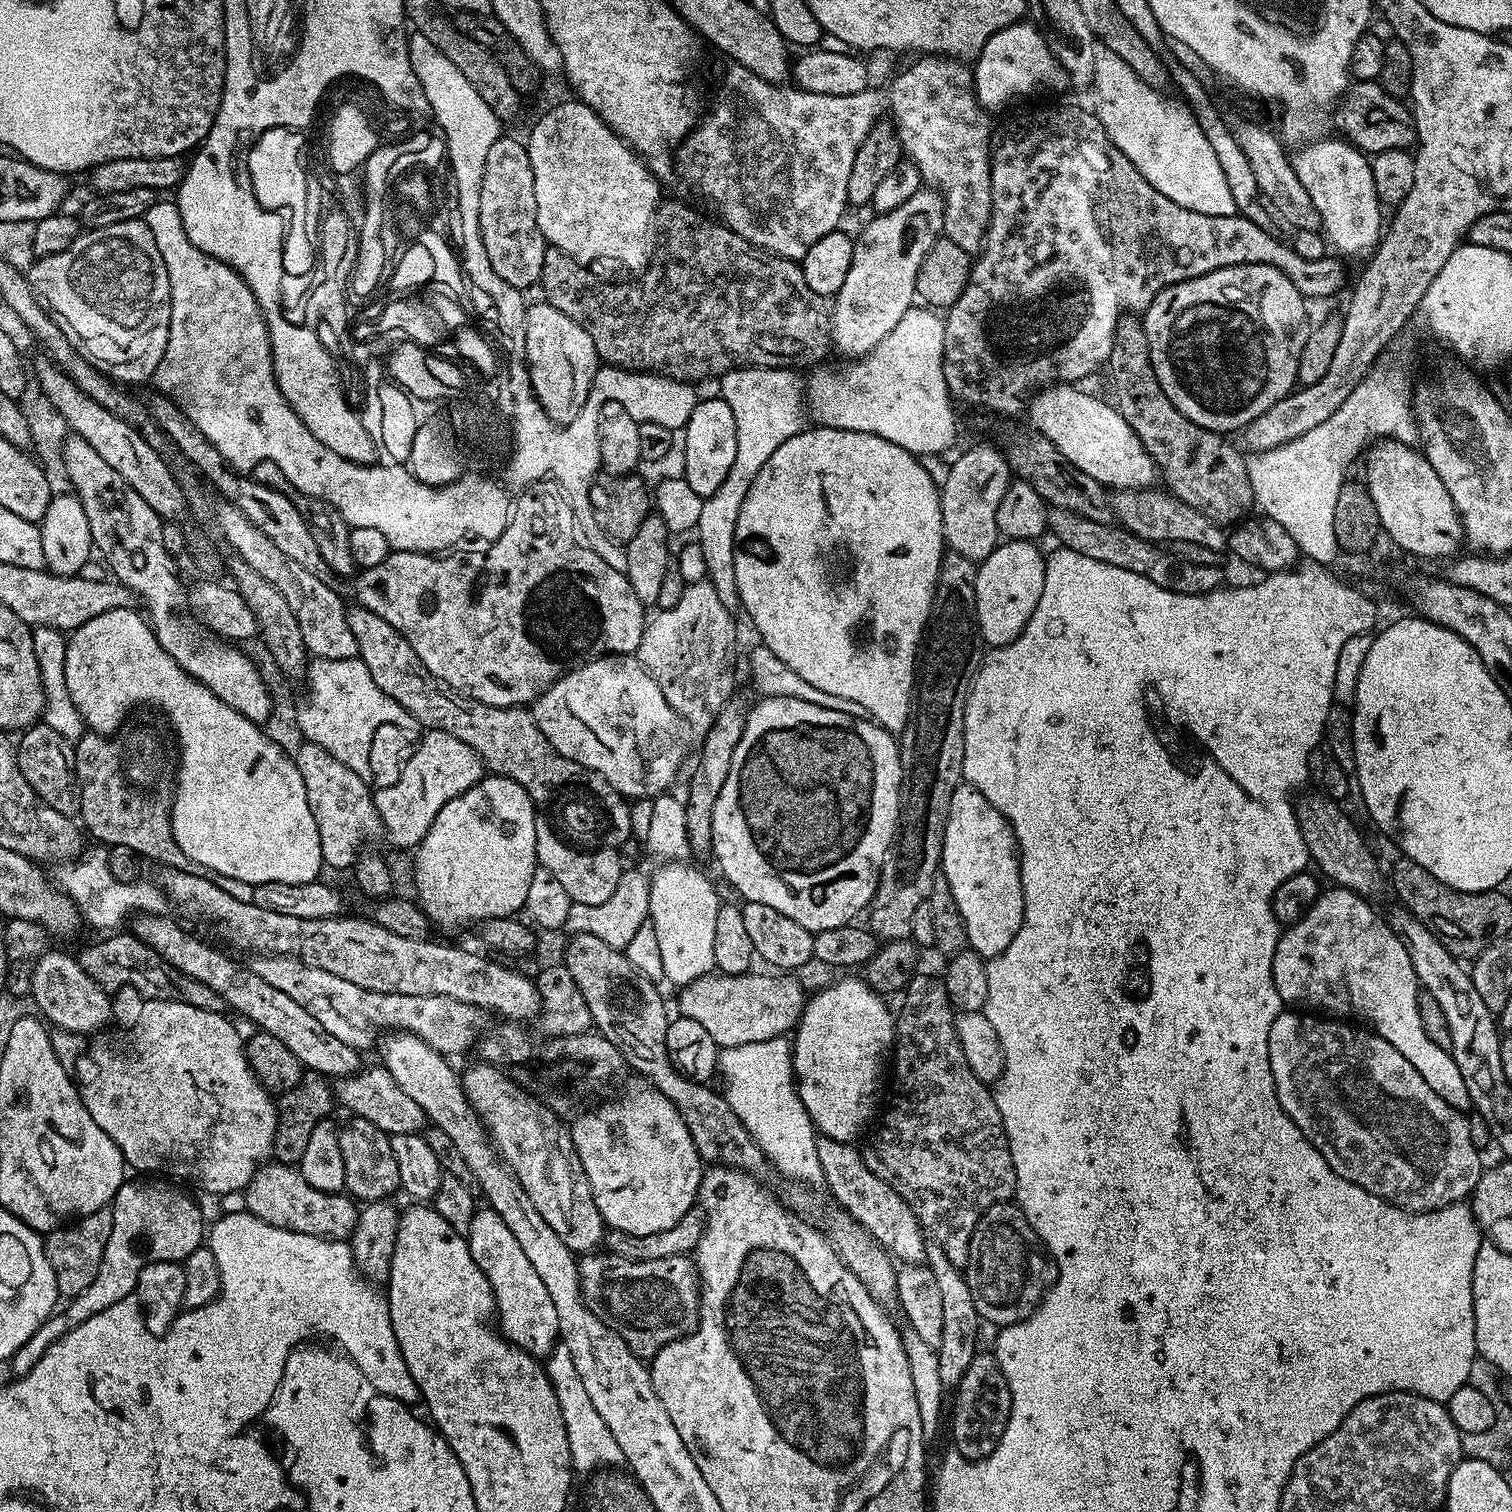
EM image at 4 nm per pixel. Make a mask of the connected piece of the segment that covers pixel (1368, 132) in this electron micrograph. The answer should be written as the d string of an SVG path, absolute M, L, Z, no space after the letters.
M1378 82L1353 83L1339 101L1334 120L1335 116L1341 130L1345 132L1341 133L1365 154L1375 154L1391 148L1407 149L1416 138L1416 123L1412 121L1409 105L1386 94Z

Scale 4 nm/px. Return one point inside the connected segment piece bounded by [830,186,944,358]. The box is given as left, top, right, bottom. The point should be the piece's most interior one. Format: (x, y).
(880, 286)

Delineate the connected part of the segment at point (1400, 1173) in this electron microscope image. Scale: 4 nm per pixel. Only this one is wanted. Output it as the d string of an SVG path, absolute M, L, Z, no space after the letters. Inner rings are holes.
M1296 1010L1281 1011L1278 1018L1274 1018L1274 1026L1270 1026L1270 1038L1266 1042L1266 1054L1270 1058L1270 1070L1272 1071L1272 1087L1278 1094L1280 1111L1288 1115L1290 1120L1296 1123L1296 1128L1302 1130L1302 1134L1312 1143L1313 1149L1326 1158L1330 1170L1346 1182L1354 1182L1361 1192L1374 1194L1376 1199L1383 1200L1389 1205L1402 1208L1406 1212L1433 1212L1439 1208L1445 1208L1448 1204L1459 1204L1467 1201L1480 1180L1482 1165L1480 1165L1480 1152L1472 1141L1472 1128L1468 1125L1468 1116L1459 1112L1454 1106L1442 1102L1434 1090L1410 1066L1386 1038L1382 1038L1377 1032L1373 1032L1364 1026L1353 1026L1348 1022L1341 1022L1336 1018L1321 1018L1316 1014L1301 1014Z

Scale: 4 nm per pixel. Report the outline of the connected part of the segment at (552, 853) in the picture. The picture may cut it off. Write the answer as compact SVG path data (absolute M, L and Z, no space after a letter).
M544 818L536 821L537 865L550 870L550 874L558 878L558 883L564 887L566 894L570 894L573 904L598 906L598 902L606 902L606 898L610 898L610 894L614 894L615 888L618 887L618 878L622 871L621 853L615 848L602 847L597 847L595 850L581 850L567 839L559 840L556 837L557 829L549 824Z

